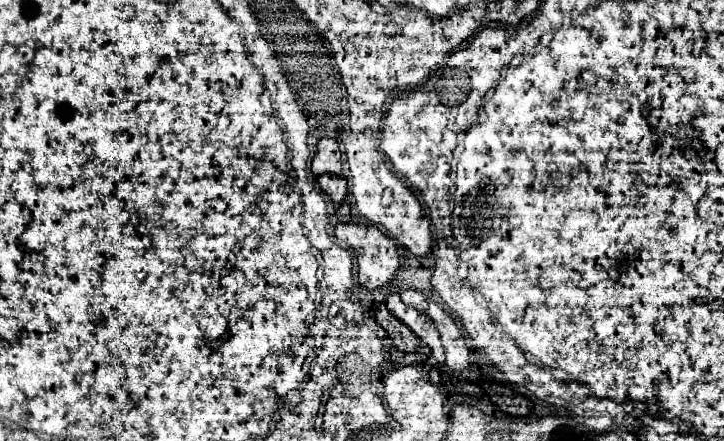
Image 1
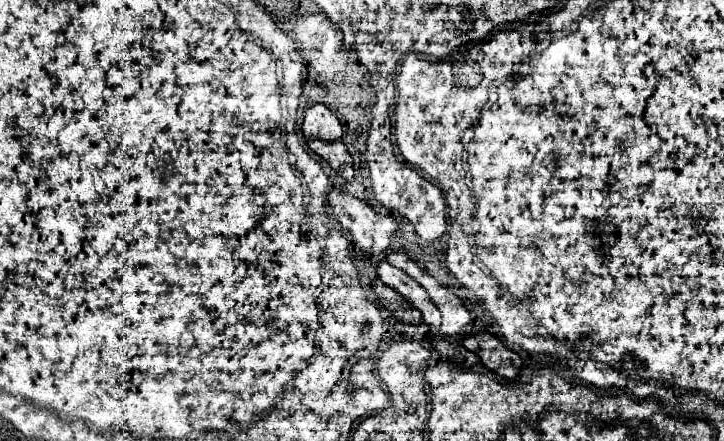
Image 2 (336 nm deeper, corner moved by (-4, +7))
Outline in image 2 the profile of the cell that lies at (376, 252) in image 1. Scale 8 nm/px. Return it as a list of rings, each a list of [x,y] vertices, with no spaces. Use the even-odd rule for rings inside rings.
[[[333,190],[329,194],[329,204],[333,216],[345,230],[349,230],[363,252],[377,256],[389,250],[391,238],[397,232],[397,222],[391,216],[377,214],[369,204],[345,194],[343,190]]]

